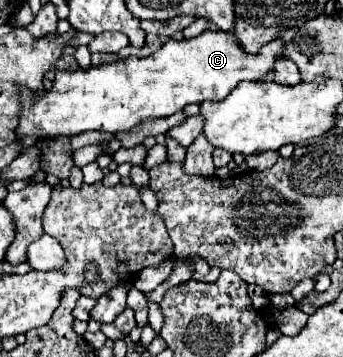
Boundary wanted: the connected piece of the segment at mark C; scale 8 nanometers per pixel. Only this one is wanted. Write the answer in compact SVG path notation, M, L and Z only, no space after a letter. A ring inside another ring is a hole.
M204 32L190 40L168 40L156 54L148 58L126 56L116 62L92 66L76 72L60 70L52 88L40 98L28 88L20 90L20 116L16 138L56 138L76 136L88 130L124 132L146 118L172 116L188 104L204 100L224 100L242 80L260 80L272 70L272 62L280 58L280 40L262 46L258 56L246 54L230 32Z

